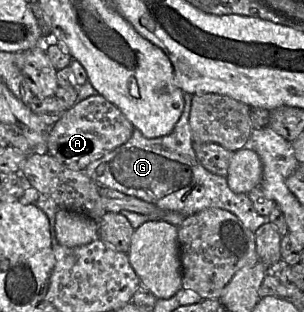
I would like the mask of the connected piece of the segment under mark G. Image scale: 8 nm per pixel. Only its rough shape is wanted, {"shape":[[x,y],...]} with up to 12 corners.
{"shape":[[191,97],[170,134],[134,128],[84,171],[185,217],[228,210],[255,233],[268,217],[196,157]]}

